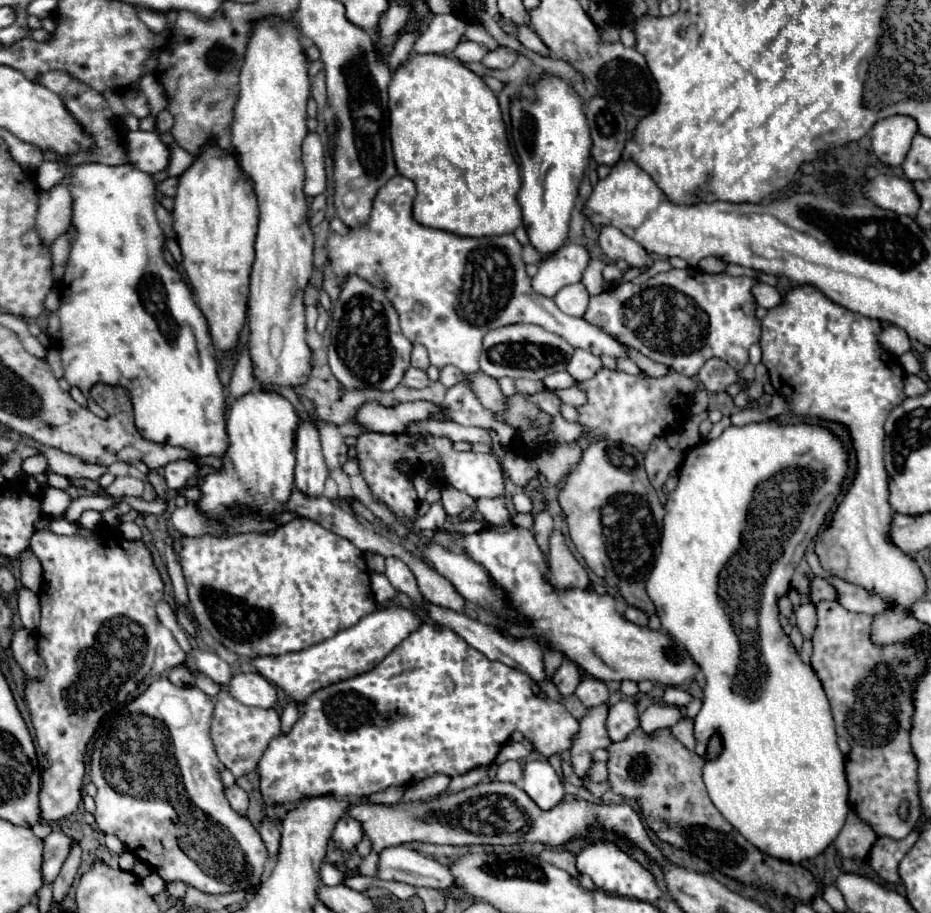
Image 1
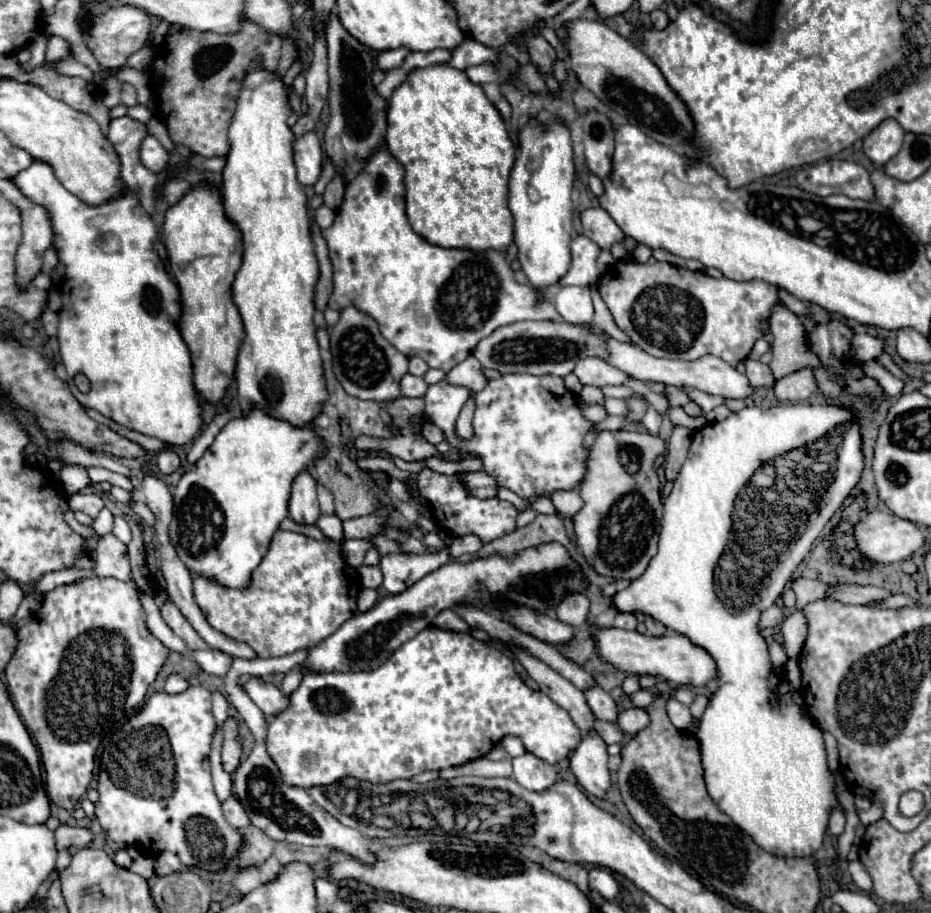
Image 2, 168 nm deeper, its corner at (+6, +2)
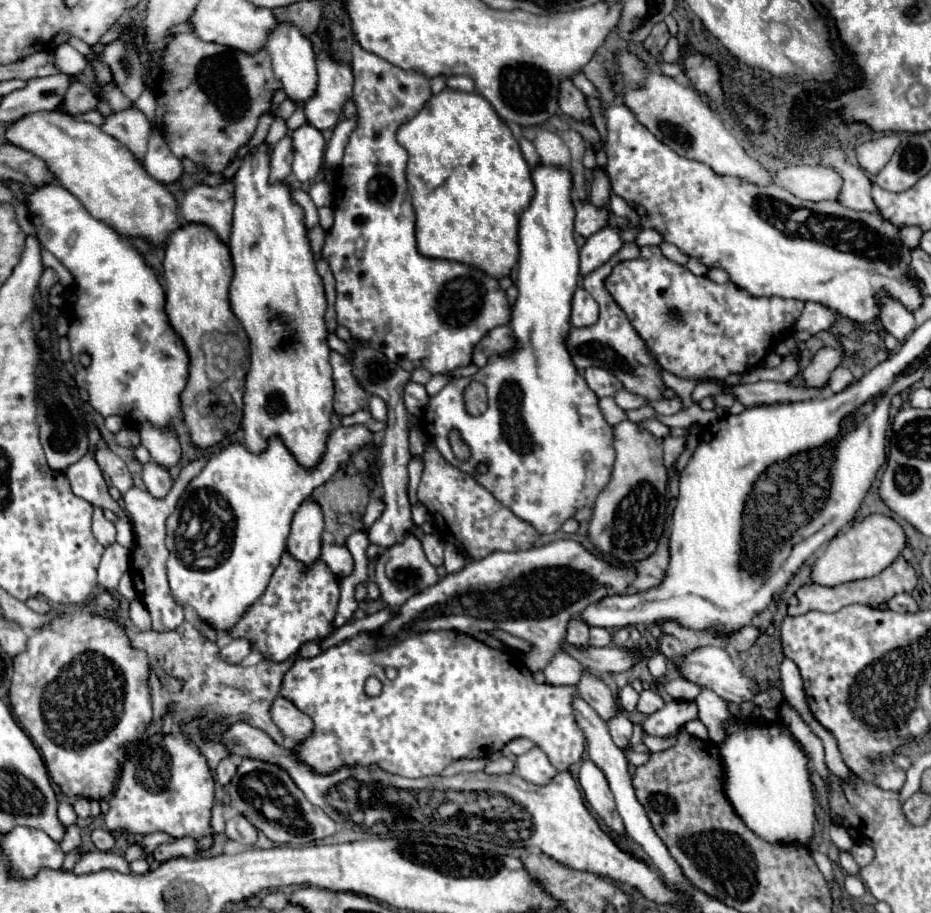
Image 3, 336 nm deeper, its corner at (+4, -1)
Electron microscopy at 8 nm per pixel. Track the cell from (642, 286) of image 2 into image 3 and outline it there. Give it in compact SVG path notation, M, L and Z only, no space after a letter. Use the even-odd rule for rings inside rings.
M648 246L640 250L640 258L618 262L612 274L606 278L606 288L616 300L616 304L626 312L636 334L646 342L650 354L658 364L672 372L674 376L704 380L704 378L728 378L732 374L744 374L750 366L756 368L774 340L780 336L786 338L792 332L794 320L800 316L804 302L788 300L780 296L752 296L746 290L740 290L732 282L716 284L706 276L694 276L684 266L664 258L658 246Z

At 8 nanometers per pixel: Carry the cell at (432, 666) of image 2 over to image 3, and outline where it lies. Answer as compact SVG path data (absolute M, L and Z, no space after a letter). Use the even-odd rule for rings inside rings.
M438 630L438 632L424 632L416 638L408 638L404 642L398 642L394 646L388 646L386 650L376 650L374 648L374 638L364 632L360 636L356 636L354 640L348 640L344 642L342 646L334 646L318 656L314 656L312 660L296 660L294 666L288 670L288 674L284 676L284 684L282 684L282 694L284 698L288 698L290 702L294 702L304 714L308 714L314 722L314 730L308 738L304 738L302 742L292 742L292 750L296 754L296 760L300 760L302 764L306 764L308 768L312 768L316 774L332 774L344 766L352 766L352 764L362 764L366 768L372 768L372 766L378 766L380 770L384 772L390 772L390 774L398 774L398 776L404 776L404 778L422 778L422 776L434 776L434 774L440 774L448 764L456 762L456 760L462 760L462 758L488 758L492 756L494 752L502 750L510 740L514 738L528 738L532 740L538 748L544 750L544 754L548 756L550 764L562 772L562 770L568 770L572 764L580 762L582 760L582 754L584 754L584 734L582 730L576 726L576 720L572 716L572 698L578 694L576 692L576 686L550 686L550 684L536 684L534 678L532 678L532 672L522 664L520 658L508 654L508 652L502 652L502 650L496 650L496 648L490 648L486 646L484 642L478 642L474 640L472 636L468 634L462 634L462 632L454 632L454 630ZM386 668L394 668L398 674L394 680L386 678L384 670ZM368 676L376 676L380 682L382 682L382 692L378 696L368 696L364 692L364 682Z

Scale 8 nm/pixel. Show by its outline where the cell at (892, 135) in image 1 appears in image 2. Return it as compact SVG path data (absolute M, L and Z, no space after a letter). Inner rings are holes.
M884 121L878 129L874 129L874 133L864 137L862 151L872 163L884 165L902 147L902 137L904 129L896 121Z

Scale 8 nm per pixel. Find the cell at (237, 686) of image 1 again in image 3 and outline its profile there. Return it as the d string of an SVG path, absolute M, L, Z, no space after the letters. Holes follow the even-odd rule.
M276 696L270 706L270 716L274 724L282 730L282 734L290 740L300 742L312 732L312 720L284 696Z

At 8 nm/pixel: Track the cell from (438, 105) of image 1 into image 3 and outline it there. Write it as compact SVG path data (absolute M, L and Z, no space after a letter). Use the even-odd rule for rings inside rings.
M444 88L440 94L432 94L428 104L414 118L406 120L398 128L398 144L410 156L408 168L406 168L406 180L408 180L408 192L412 196L414 212L416 212L418 250L428 258L444 258L444 260L456 260L456 262L476 266L476 268L484 270L486 274L490 274L494 278L508 276L510 268L518 260L518 216L530 204L532 194L534 194L534 186L532 186L532 180L530 180L530 166L526 164L516 138L512 136L512 132L504 124L504 120L500 120L500 116L496 116L496 110L488 104L488 100L484 100L484 96L480 96L478 92L460 92L460 90L454 90L454 88Z

